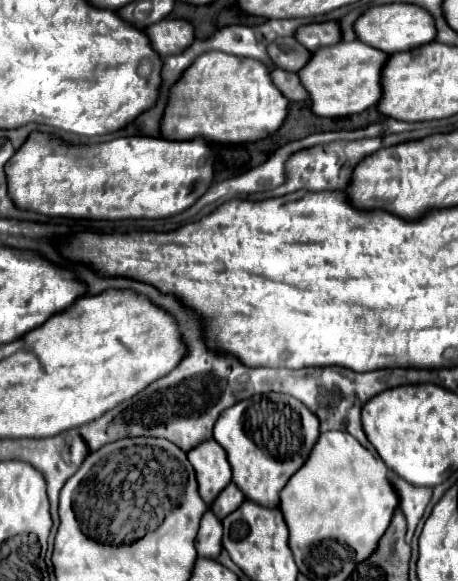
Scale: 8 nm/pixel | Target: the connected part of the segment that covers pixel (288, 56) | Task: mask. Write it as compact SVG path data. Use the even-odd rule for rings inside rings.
M280 37L268 45L268 55L272 61L286 71L298 71L306 61L310 61L312 53L306 51L304 45L300 45L294 37Z

